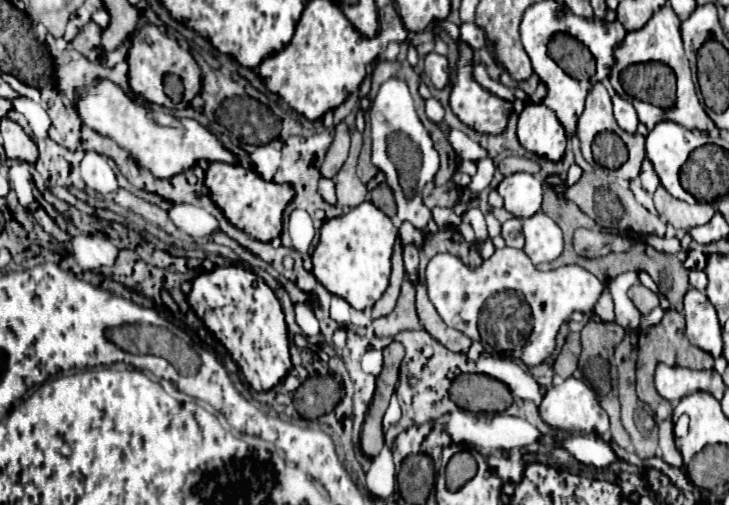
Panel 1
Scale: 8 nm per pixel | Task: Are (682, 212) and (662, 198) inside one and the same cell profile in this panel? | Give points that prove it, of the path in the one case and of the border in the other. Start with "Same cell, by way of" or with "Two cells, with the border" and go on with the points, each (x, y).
Same cell, by way of (672, 206)

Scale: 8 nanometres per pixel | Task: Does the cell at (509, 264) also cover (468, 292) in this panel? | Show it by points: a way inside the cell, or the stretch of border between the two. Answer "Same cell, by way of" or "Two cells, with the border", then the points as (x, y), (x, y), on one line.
Same cell, by way of (473, 281)

